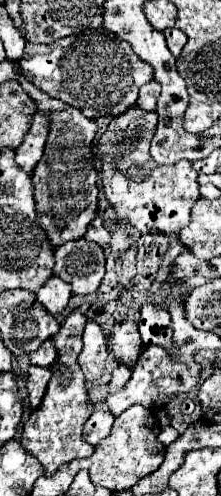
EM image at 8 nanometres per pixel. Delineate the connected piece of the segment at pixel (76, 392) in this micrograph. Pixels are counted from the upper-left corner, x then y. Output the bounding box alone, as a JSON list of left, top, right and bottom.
[21,311,95,477]

